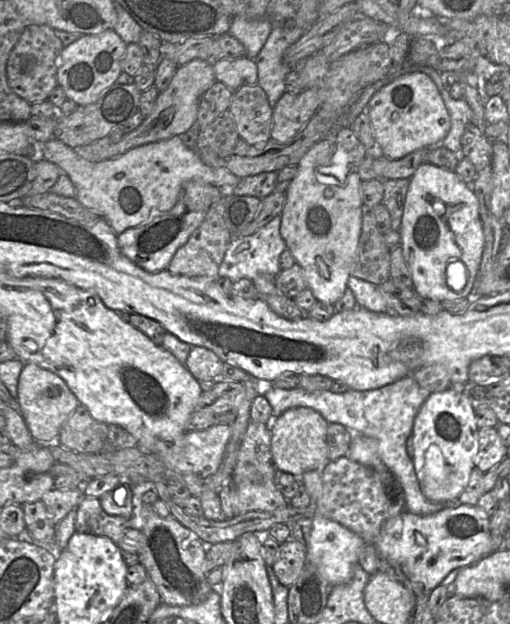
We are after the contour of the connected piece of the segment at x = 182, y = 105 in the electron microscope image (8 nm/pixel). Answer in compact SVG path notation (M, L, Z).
M194 59L179 66L167 89L159 93L151 114L138 128L125 134L120 141L112 142L105 137L88 145L76 147L75 151L87 161L102 162L118 157L137 146L186 133L196 122L200 98L216 81L212 62Z

